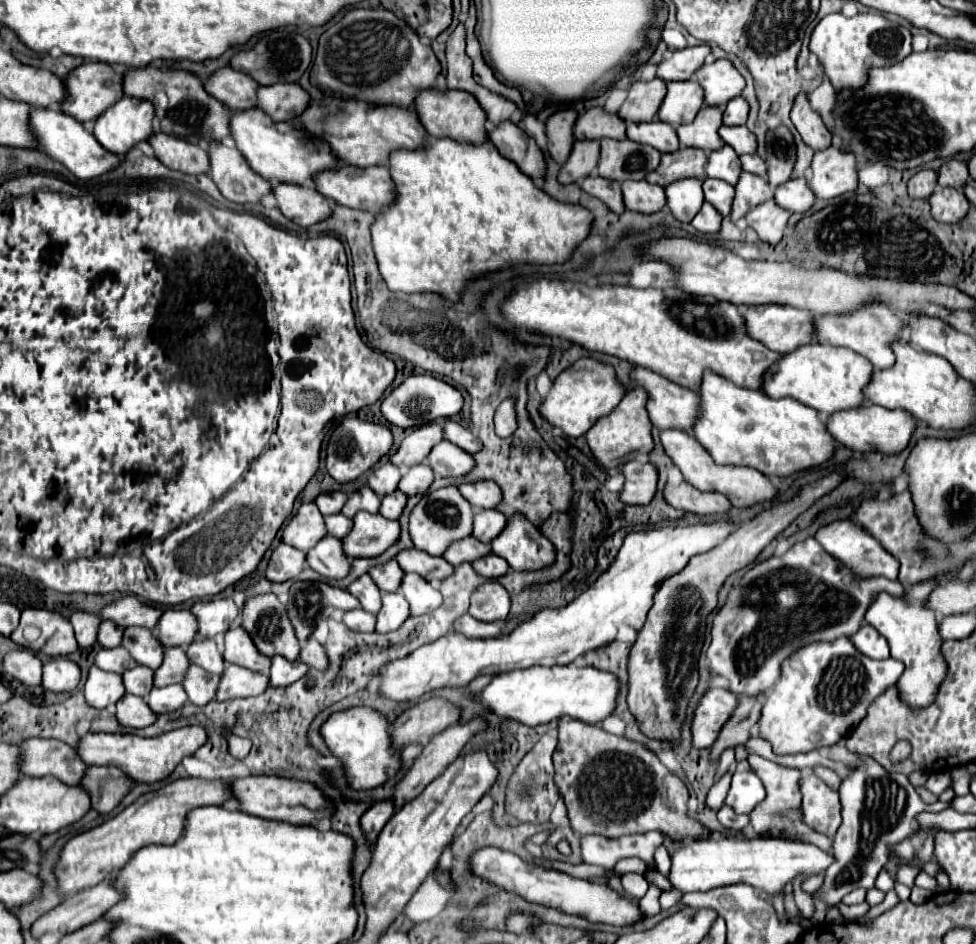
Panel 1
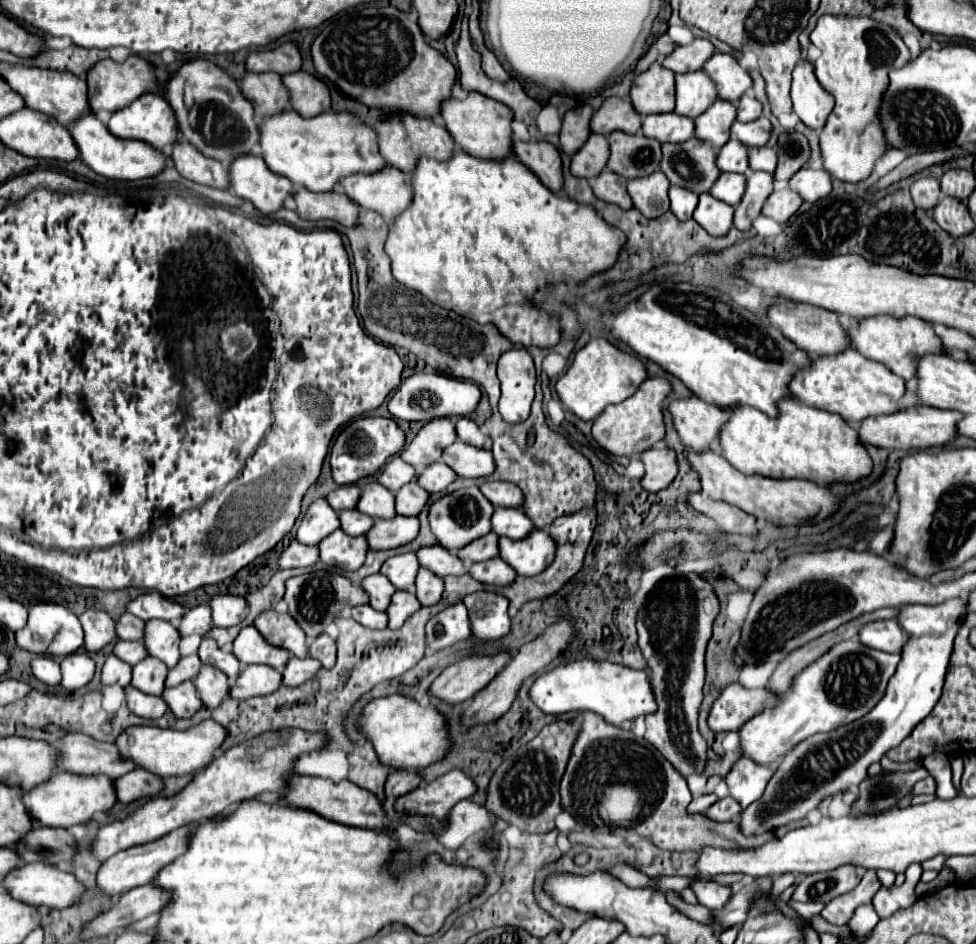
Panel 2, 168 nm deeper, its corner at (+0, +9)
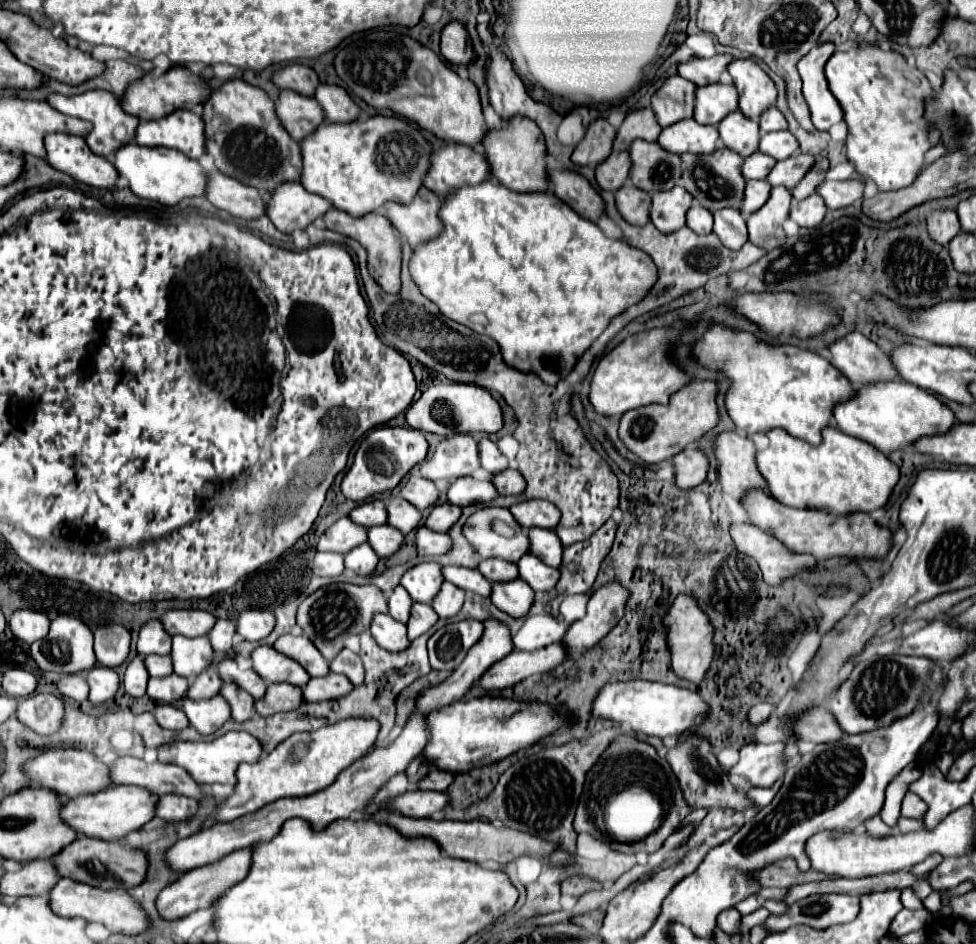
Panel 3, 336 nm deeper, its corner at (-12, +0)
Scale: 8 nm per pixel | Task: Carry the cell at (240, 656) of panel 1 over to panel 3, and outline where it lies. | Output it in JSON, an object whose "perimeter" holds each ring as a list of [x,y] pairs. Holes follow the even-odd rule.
{"perimeter":[[[258,646],[252,652],[254,670],[266,680],[266,682],[288,682],[294,686],[306,686],[310,680],[310,674],[292,658],[282,656],[272,646]]]}

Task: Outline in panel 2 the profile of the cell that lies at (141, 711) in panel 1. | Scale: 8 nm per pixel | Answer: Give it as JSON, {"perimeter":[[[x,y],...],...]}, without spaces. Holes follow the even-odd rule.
{"perimeter":[[[128,685],[124,689],[126,693],[126,703],[128,703],[128,709],[138,715],[138,717],[144,717],[144,719],[158,719],[164,715],[164,711],[168,709],[166,703],[156,697],[156,695],[146,695],[142,691],[138,691],[136,687]]]}

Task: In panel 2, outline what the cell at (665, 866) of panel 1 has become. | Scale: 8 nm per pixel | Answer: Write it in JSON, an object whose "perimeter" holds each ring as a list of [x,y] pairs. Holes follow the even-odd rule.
{"perimeter":[[[692,877],[690,889],[696,893],[698,903],[708,909],[722,907],[722,903],[726,903],[726,899],[730,897],[728,887],[716,883],[716,881],[706,881],[706,879],[698,879],[698,877]]]}

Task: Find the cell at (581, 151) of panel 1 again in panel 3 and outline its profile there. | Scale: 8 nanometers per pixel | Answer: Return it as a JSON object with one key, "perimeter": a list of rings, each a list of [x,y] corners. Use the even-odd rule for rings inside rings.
{"perimeter":[[[614,152],[610,154],[602,166],[596,168],[596,182],[602,190],[616,192],[626,182],[632,168],[632,160],[628,152]]]}

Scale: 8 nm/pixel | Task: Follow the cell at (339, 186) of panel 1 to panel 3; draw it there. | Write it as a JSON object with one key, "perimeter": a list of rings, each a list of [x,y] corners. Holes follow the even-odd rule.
{"perimeter":[[[422,186],[410,206],[386,204],[386,216],[400,236],[406,238],[412,248],[418,248],[442,232],[442,220],[438,216],[440,206],[440,198]]]}

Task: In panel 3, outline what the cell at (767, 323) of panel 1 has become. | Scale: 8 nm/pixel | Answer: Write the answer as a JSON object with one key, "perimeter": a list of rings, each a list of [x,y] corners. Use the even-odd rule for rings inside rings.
{"perimeter":[[[852,332],[830,346],[830,362],[852,380],[856,388],[876,382],[890,382],[898,378],[898,370],[890,356],[878,348],[870,338]]]}

